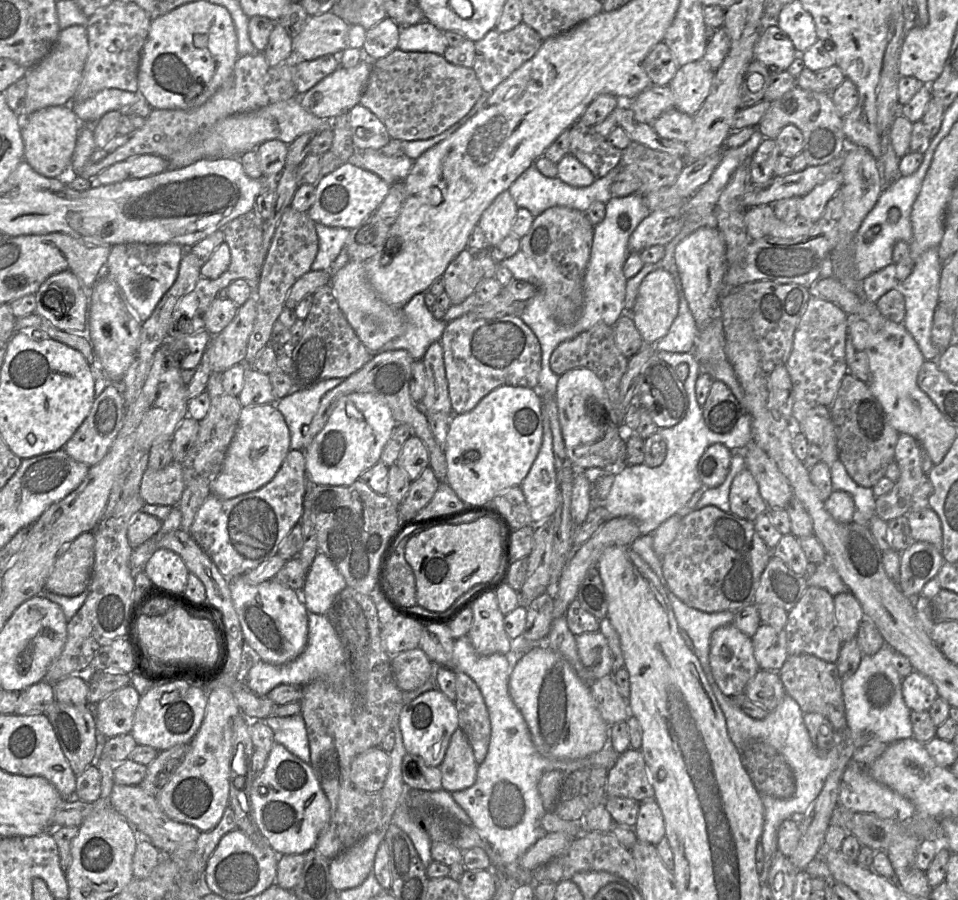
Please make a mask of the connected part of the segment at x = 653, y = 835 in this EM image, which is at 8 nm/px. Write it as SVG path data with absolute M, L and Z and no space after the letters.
M655 799L640 802L637 822L633 830L639 841L654 846L665 836L663 815Z

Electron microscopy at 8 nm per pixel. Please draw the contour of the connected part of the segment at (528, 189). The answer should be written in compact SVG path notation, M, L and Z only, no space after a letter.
M533 163L512 183L509 188L509 192L518 208L525 208L529 210L534 217L537 217L546 209L554 206L565 206L585 213L593 202L601 202L606 204L613 198L611 195L610 186L615 177L621 171L622 167L621 165L618 165L605 177L596 179L590 186L573 187L557 177L549 178L544 176Z

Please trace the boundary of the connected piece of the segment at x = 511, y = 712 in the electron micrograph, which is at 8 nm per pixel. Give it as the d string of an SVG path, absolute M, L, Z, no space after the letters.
M465 635L455 639L453 655L446 667L454 673L467 674L476 683L484 698L491 723L488 752L485 760L478 765L475 784L465 790L452 792L452 797L469 815L479 834L497 849L502 860L508 864L517 864L520 858L547 834L541 826L541 819L547 811L538 790L538 784L543 774L551 770L558 770L564 775L569 775L586 767L603 767L609 770L615 765L620 754L611 746L606 746L597 753L577 760L552 759L541 755L532 741L523 715L509 694L509 679L512 671L512 657L510 655L499 653L487 656L479 655L473 648L468 635Z

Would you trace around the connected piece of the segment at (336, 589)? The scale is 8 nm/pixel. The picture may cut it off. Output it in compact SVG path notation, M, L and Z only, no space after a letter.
M317 553L302 588L309 613L326 615L336 596L347 587L342 574L323 553Z

